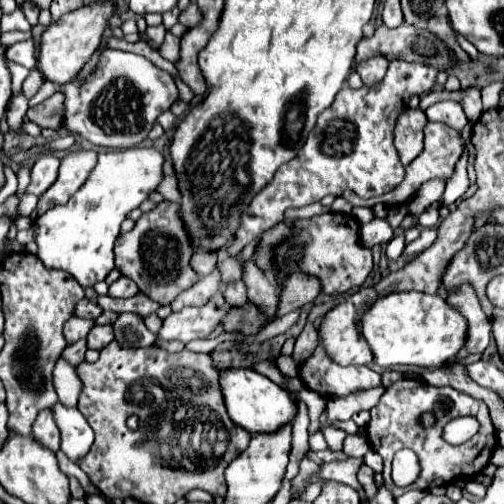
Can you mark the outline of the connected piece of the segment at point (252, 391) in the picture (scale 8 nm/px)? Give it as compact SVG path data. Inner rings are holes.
M222 368L220 370L220 390L222 390L224 404L226 404L226 410L232 422L242 426L250 434L274 432L280 426L292 422L296 416L296 404L290 400L290 396L270 378L250 368Z

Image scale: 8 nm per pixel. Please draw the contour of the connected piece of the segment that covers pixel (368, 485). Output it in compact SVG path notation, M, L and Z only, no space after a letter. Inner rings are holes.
M362 465L357 473L358 481L362 484L367 497L370 499L375 496L377 487L374 481L374 471L366 465Z

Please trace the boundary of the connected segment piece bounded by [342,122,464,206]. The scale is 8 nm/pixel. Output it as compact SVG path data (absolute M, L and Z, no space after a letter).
M428 122L426 128L424 128L424 150L418 158L414 158L414 162L410 162L410 166L406 166L406 176L404 180L388 194L382 194L378 198L370 198L370 200L364 200L364 198L358 198L352 190L346 190L342 196L352 204L352 206L374 206L374 204L386 204L386 206L400 206L400 204L406 204L414 194L416 190L428 182L428 180L436 180L436 178L442 178L444 182L448 182L456 170L456 164L458 160L462 158L464 154L464 142L460 138L460 134L456 130L452 130L450 126L442 124L442 122Z

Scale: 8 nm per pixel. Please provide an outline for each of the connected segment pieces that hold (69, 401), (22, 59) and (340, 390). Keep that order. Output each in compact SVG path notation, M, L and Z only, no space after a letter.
M58 358L54 366L54 388L58 392L58 400L66 406L76 406L78 396L82 392L82 380L76 372L76 366L64 358Z
M30 38L30 40L26 40L26 42L18 42L18 44L14 44L14 46L8 46L6 56L8 56L12 62L22 64L24 68L32 70L32 68L34 68L34 62L36 62L34 50L36 50L36 44L34 44L34 40Z
M318 344L314 354L300 366L300 376L308 388L324 396L348 396L380 384L380 374L368 366L340 366L332 362Z

